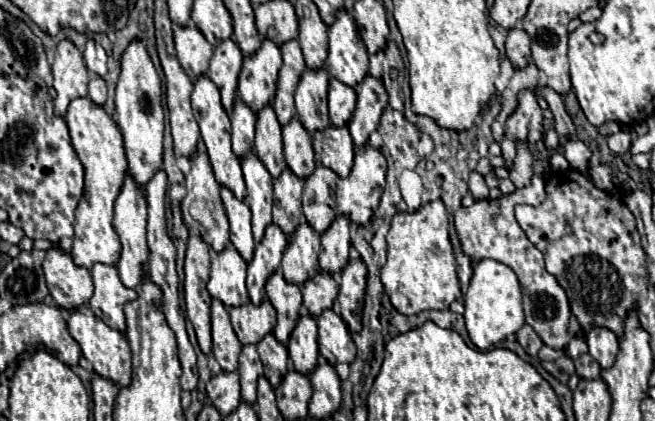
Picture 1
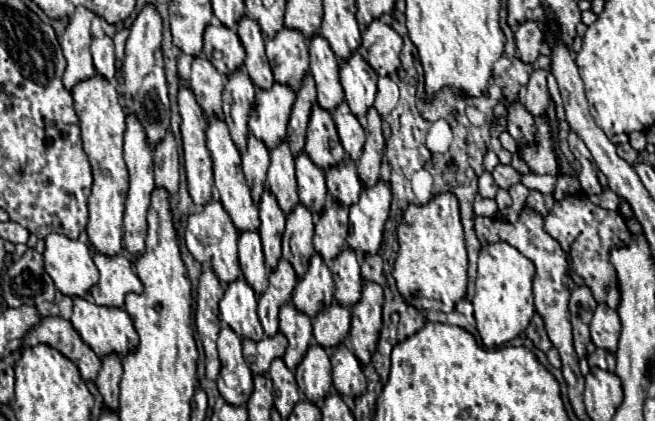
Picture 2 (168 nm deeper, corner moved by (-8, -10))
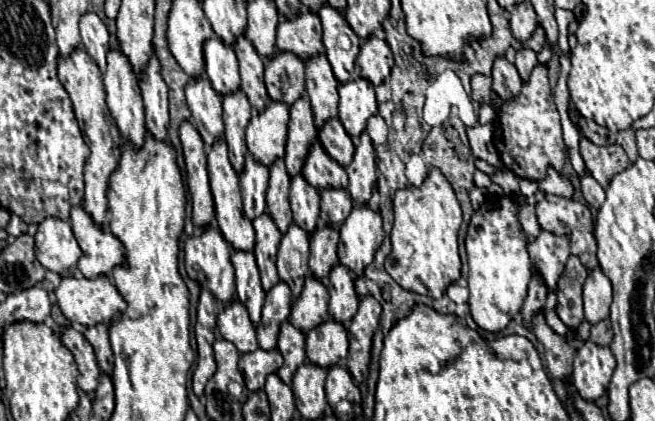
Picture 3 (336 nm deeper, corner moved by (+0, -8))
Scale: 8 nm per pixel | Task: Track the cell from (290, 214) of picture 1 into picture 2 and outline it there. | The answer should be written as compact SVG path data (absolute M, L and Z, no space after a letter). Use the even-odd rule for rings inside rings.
M298 205L296 211L292 211L292 215L286 217L286 231L282 237L282 257L294 267L298 279L304 277L310 257L314 255L312 237L312 213L304 205Z

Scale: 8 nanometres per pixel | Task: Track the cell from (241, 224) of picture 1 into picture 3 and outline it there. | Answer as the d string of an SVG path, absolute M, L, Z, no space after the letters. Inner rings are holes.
M234 251L232 265L236 269L236 295L246 305L252 323L256 325L260 321L260 309L264 305L264 289L260 283L260 273L254 253Z

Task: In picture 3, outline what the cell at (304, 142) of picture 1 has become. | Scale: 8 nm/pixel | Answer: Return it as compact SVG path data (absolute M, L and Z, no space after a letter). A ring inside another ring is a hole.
M302 173L292 177L290 205L294 213L294 223L298 223L304 231L312 233L316 229L318 215L320 215L320 195L316 187L308 185Z

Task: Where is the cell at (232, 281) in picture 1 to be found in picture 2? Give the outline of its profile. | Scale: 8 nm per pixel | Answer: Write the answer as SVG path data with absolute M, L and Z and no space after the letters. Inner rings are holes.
M238 279L228 285L220 301L220 321L226 323L238 337L260 341L264 331L256 313L256 295L244 279Z

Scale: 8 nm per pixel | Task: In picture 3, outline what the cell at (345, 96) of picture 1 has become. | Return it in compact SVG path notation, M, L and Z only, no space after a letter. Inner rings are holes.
M330 119L320 131L318 131L318 139L322 143L322 147L326 149L326 153L338 161L342 167L346 167L352 161L354 155L354 143L350 139L350 135L346 133L344 125L340 119Z

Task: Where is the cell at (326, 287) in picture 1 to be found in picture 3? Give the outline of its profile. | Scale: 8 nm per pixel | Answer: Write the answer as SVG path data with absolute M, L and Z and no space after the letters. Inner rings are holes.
M330 319L306 333L306 355L310 363L324 369L342 363L348 353L348 333L342 323Z

